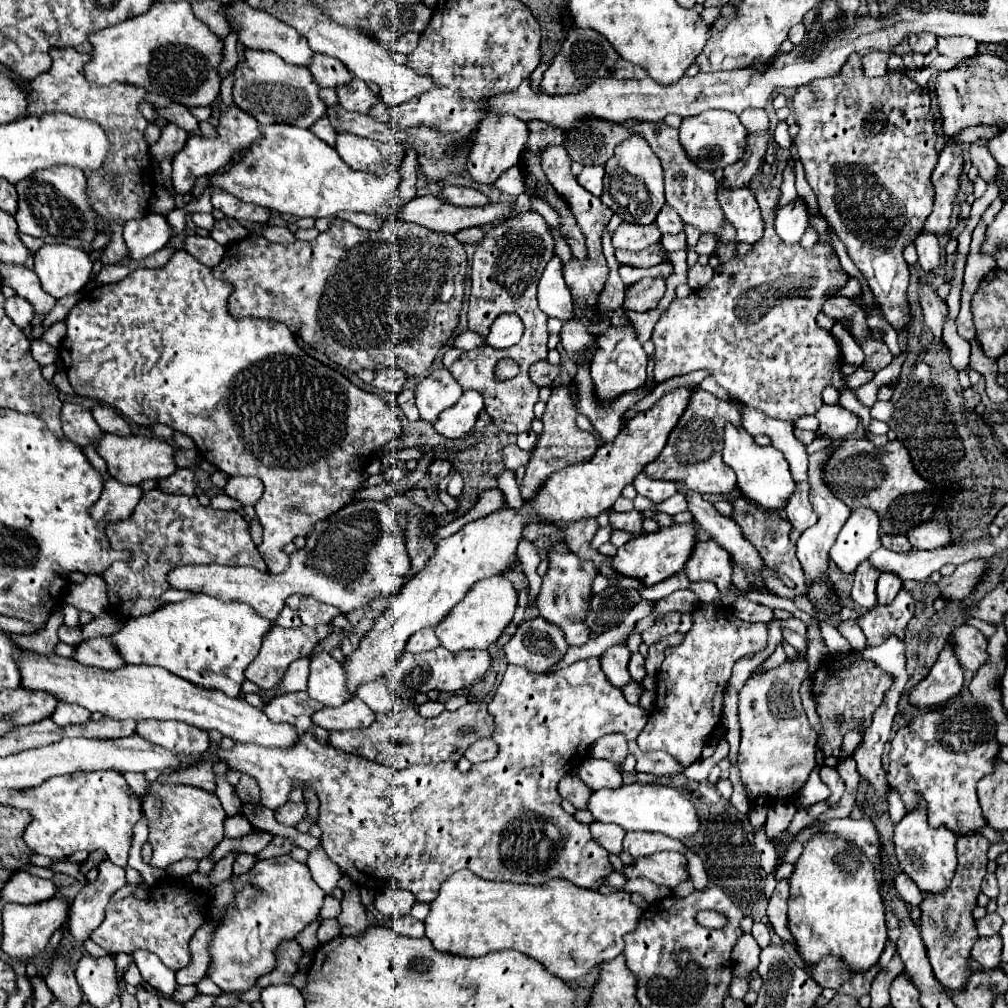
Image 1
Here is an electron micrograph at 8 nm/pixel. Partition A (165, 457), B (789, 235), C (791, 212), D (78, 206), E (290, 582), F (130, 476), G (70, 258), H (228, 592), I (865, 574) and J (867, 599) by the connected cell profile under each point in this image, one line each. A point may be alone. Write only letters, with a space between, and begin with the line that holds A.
A F
B C
D
E H
G
I J

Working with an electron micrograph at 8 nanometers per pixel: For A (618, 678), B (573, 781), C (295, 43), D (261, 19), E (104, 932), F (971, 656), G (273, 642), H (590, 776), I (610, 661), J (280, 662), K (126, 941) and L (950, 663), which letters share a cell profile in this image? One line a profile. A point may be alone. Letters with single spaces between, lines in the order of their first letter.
A I
B
C D
E K
F
G J
H
L

